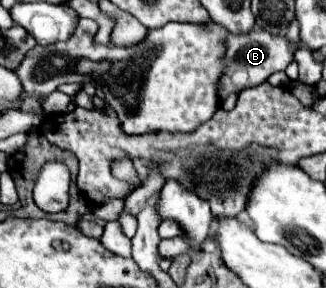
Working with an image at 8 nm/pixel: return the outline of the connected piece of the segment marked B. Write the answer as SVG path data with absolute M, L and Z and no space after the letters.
M252 29L250 33L242 35L228 35L228 53L226 53L226 75L218 87L220 99L226 99L234 91L242 91L248 87L256 87L264 83L272 73L284 71L294 61L294 51L306 47L302 41L290 43L284 35L272 35L266 29Z

